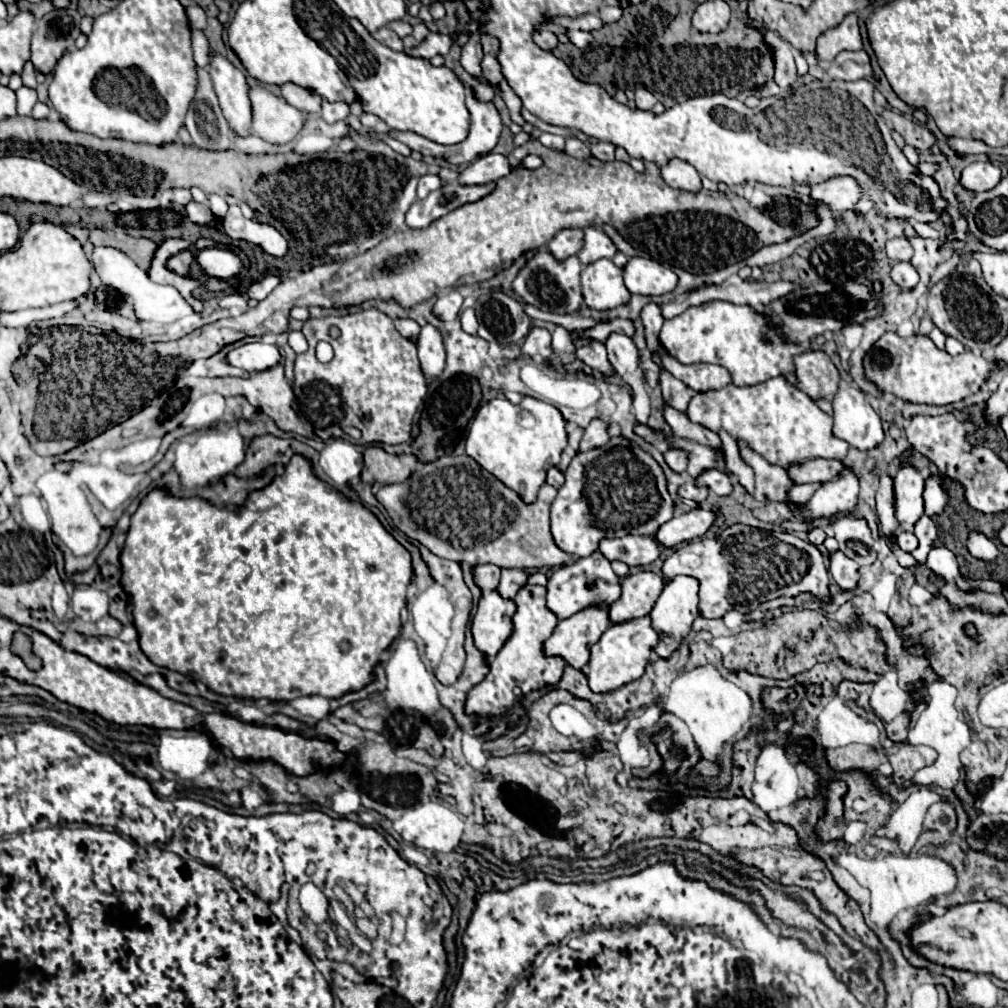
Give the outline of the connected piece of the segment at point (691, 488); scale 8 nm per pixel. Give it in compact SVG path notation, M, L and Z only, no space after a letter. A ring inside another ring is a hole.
M686 482L686 484L682 484L680 488L678 488L678 496L682 498L682 500L694 500L694 502L702 502L702 500L706 500L706 496L708 496L708 490L702 490L702 488L698 488L698 486L694 486L694 482Z

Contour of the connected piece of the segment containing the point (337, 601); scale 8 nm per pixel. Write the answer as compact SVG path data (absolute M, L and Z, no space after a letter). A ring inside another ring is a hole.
M292 456L292 460L288 462L286 470L282 476L276 476L274 482L270 486L266 486L266 490L258 490L254 494L250 494L246 506L240 506L236 508L232 514L226 514L226 508L222 506L210 506L210 502L202 502L202 498L170 498L164 490L152 490L138 506L138 510L132 514L132 524L130 524L130 530L126 534L126 544L124 544L124 550L120 554L120 562L122 562L122 578L120 578L120 586L122 590L128 594L128 600L130 600L130 606L132 606L132 620L134 620L134 626L138 630L138 640L140 640L140 648L142 652L156 664L156 666L164 666L164 668L170 668L174 672L180 672L180 674L192 674L196 676L200 682L204 682L212 692L216 694L224 694L224 696L234 696L234 698L244 698L244 700L260 700L260 698L268 698L268 700L294 700L298 696L312 696L312 694L318 694L318 696L324 696L324 698L340 698L342 694L350 692L350 690L360 690L364 688L366 684L372 682L372 670L374 666L378 664L378 656L394 642L394 638L398 636L400 632L400 610L406 606L406 588L410 584L410 578L412 578L412 564L410 564L410 552L400 546L386 530L384 526L378 522L378 518L368 512L360 502L350 502L346 500L342 494L338 494L332 486L328 486L326 482L318 480L314 474L312 474L312 466L310 462L304 458L304 456Z

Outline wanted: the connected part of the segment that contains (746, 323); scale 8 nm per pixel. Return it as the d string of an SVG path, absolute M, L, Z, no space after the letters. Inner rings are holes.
M722 300L692 306L666 320L660 332L660 342L664 350L682 364L710 362L724 366L738 386L758 384L774 374L790 374L794 370L794 354L808 350L806 346L784 344L778 330L770 326L770 320L756 314L750 306L736 306ZM764 334L770 338L770 342L764 342Z

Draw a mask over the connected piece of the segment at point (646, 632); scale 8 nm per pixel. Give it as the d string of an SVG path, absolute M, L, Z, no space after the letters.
M650 616L640 618L638 622L626 622L622 626L608 628L602 638L590 648L590 662L586 674L590 690L604 694L638 680L644 674L644 668L650 660L650 646L654 646L656 640L658 636L654 634L654 630L650 630Z

